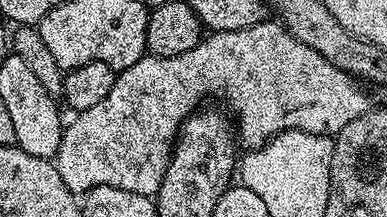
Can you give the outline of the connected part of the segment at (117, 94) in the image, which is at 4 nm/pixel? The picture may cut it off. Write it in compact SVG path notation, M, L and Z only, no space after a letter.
M269 18L242 30L205 35L200 44L194 46L194 50L186 50L186 54L146 54L134 62L134 66L119 69L114 86L110 86L110 94L106 94L102 102L90 106L90 110L75 113L71 117L73 120L64 124L62 142L54 163L58 174L62 174L62 182L66 182L74 193L83 194L94 186L118 186L134 194L155 197L162 186L181 124L201 105L211 101L208 100L211 96L221 96L236 111L239 143L251 150L263 148L280 132L299 130L326 137L340 132L346 122L354 122L354 118L370 111L368 96L359 86L348 73L326 62L318 50L310 50L306 42L298 42L298 38L287 32L283 24Z

